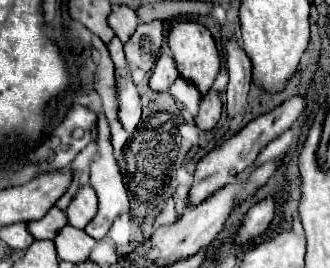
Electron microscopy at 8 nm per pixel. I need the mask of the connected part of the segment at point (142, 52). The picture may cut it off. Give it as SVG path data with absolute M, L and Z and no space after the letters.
M154 20L148 24L138 24L136 32L124 44L124 54L130 66L148 72L158 56L164 42L164 22Z

